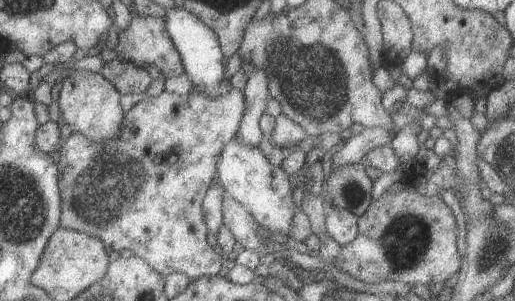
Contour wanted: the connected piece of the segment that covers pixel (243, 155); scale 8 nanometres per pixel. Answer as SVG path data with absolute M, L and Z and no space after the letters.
M239 135L232 139L232 142L224 149L223 155L220 157L219 162L219 175L217 180L227 190L228 194L232 195L237 201L248 206L256 220L264 227L265 232L269 235L271 231L286 234L289 238L288 231L292 227L292 221L294 221L294 215L300 209L296 207L294 203L294 185L292 177L290 177L288 171L283 166L276 166L274 161L270 160L266 153L260 146L252 146L246 144Z

